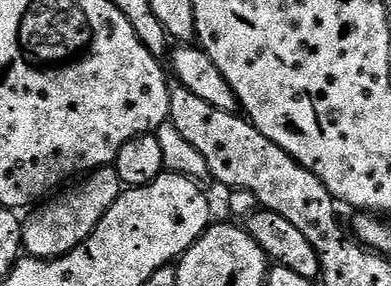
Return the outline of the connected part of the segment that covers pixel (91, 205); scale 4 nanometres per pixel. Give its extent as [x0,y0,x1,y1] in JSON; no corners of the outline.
[21,167,123,261]

